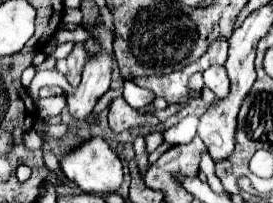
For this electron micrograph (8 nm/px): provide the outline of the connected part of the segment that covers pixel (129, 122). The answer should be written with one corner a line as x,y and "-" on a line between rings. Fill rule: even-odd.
116,98
108,106
108,122
114,132
122,132
122,130
136,128
136,126
158,126
160,124
160,120
154,114
150,112
142,114
130,108
126,102
116,100

